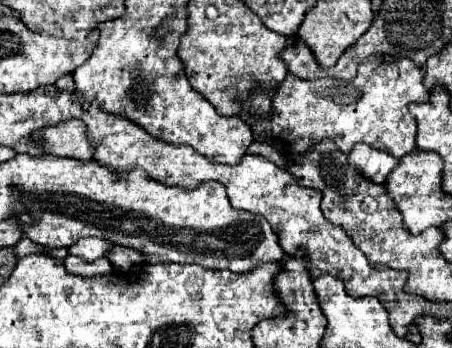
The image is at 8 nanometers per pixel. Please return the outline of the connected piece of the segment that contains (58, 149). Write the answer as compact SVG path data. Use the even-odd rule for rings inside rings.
M67 119L59 125L49 125L43 131L39 129L33 139L41 143L45 153L71 157L81 163L93 161L91 141L87 141L85 125L79 119Z

